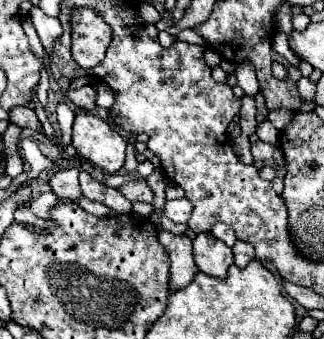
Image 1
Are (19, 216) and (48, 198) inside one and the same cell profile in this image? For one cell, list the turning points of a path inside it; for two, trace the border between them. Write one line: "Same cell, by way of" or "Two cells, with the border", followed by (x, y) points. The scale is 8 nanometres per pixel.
Two cells, with the border (22, 207), (28, 207), (33, 212), (33, 214), (37, 216), (37, 218), (39, 219), (43, 219), (45, 221), (49, 220)

